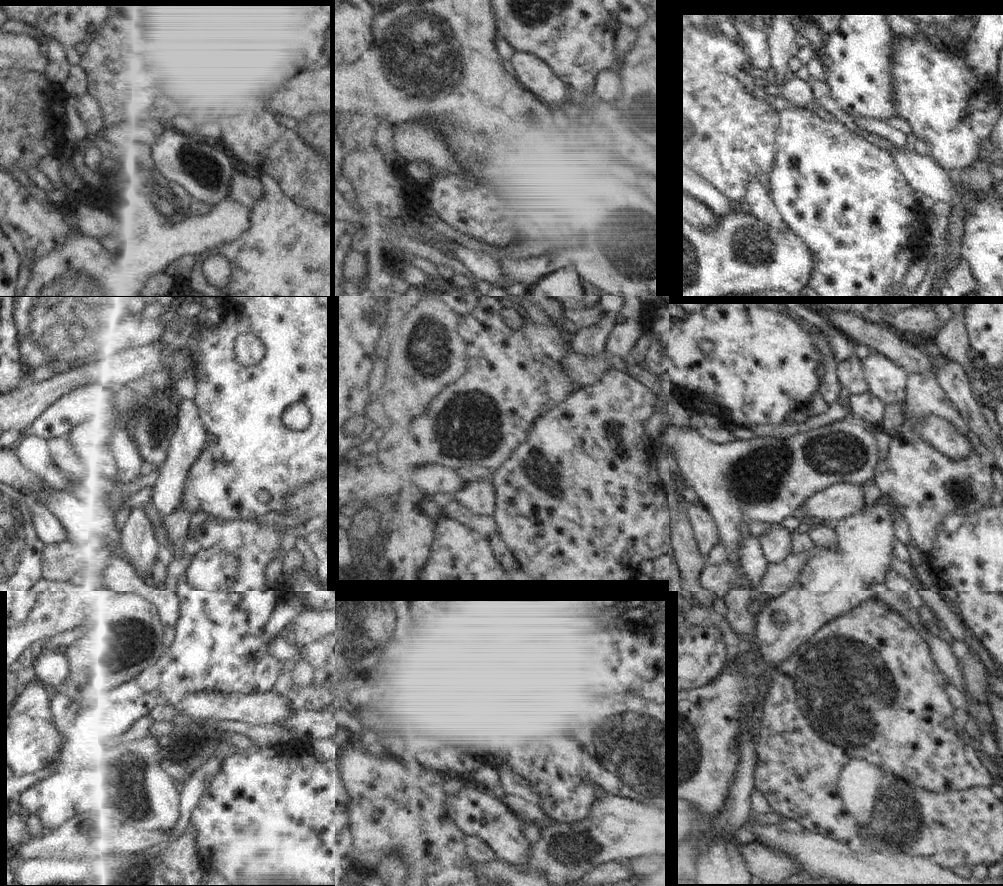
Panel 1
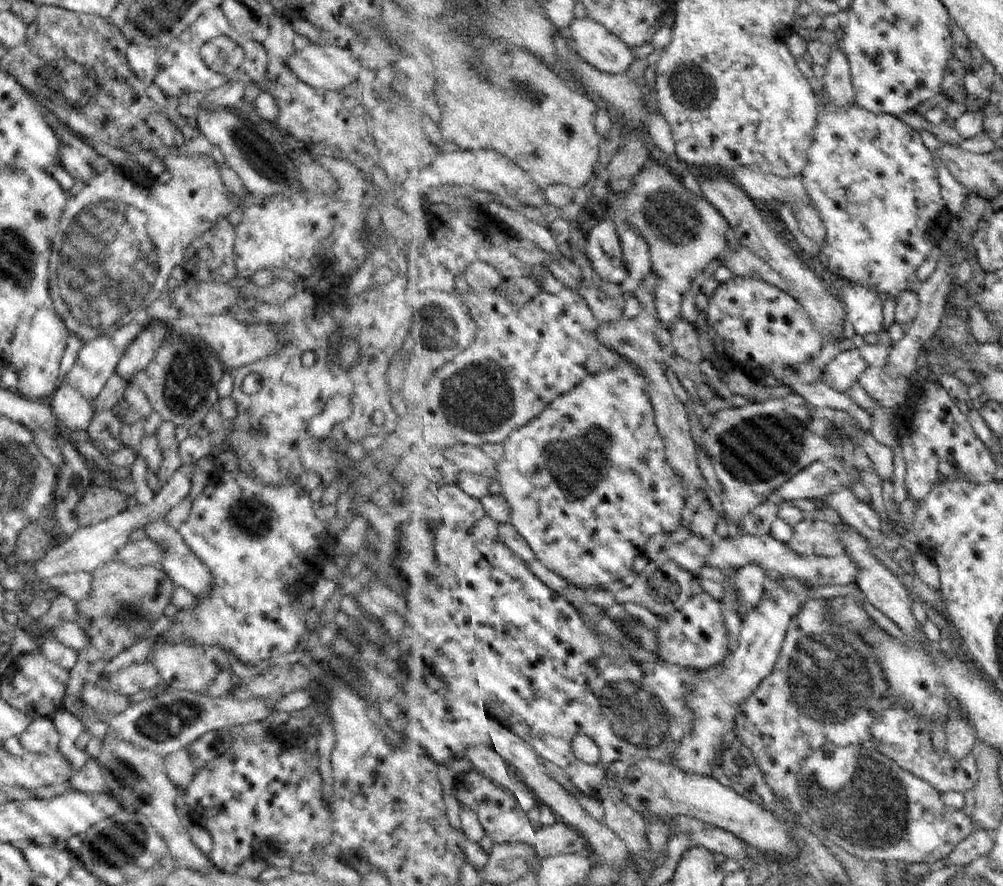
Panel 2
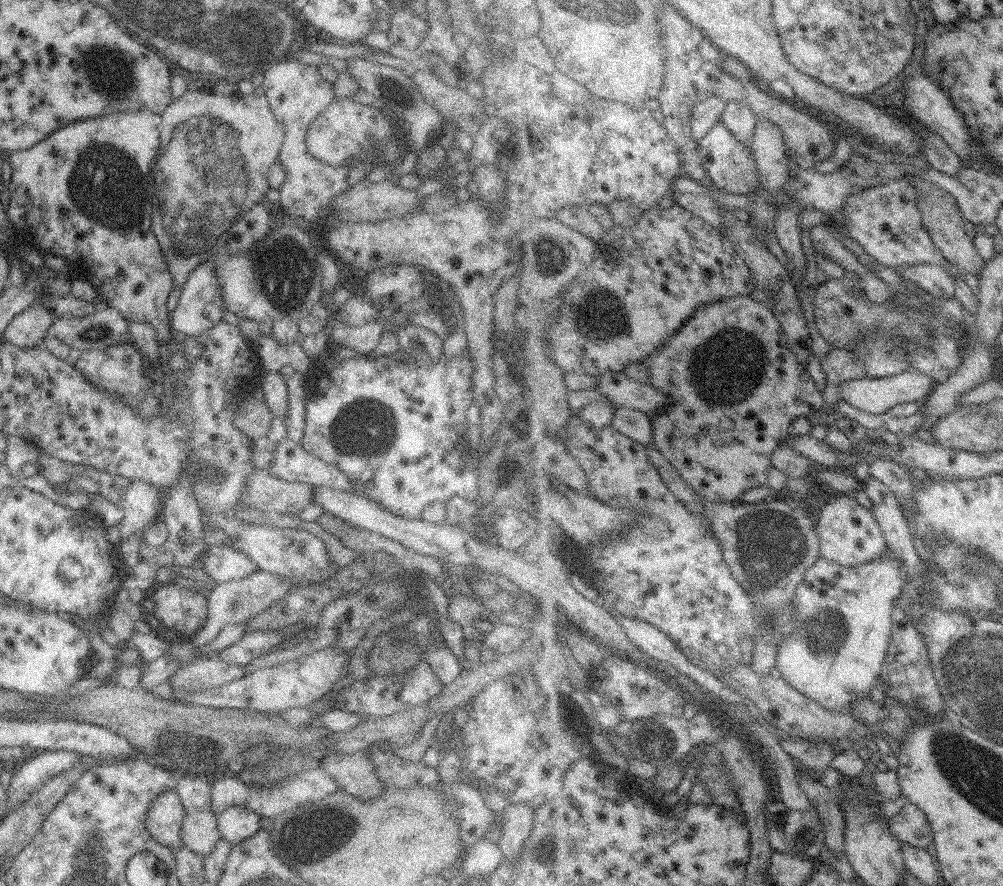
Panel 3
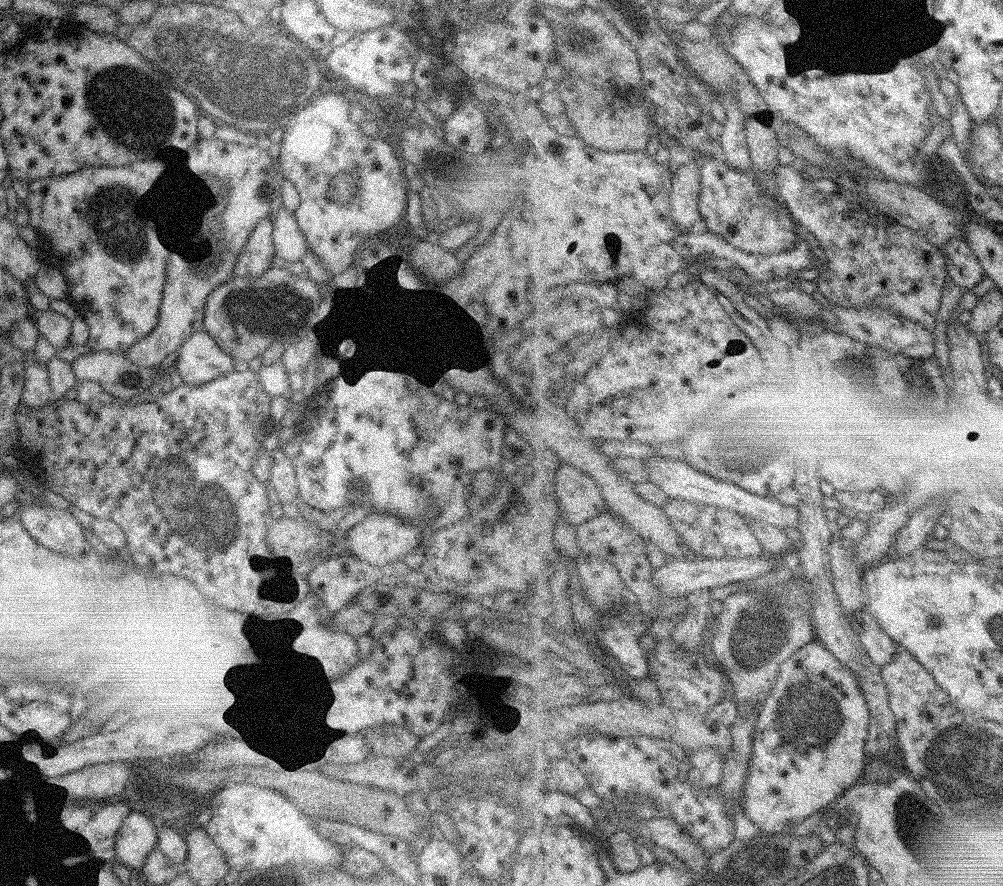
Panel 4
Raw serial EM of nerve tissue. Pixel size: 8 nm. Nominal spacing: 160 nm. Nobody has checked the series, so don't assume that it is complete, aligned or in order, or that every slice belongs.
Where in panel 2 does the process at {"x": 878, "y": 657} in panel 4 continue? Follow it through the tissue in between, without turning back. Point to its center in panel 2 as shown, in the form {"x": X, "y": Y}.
{"x": 696, "y": 637}

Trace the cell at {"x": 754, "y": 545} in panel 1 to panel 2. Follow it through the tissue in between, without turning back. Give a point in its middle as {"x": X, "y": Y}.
{"x": 750, "y": 589}

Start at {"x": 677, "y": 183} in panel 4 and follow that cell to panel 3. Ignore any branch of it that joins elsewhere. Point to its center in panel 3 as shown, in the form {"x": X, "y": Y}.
{"x": 708, "y": 114}

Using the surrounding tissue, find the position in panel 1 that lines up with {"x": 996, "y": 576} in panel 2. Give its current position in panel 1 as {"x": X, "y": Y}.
{"x": 995, "y": 587}

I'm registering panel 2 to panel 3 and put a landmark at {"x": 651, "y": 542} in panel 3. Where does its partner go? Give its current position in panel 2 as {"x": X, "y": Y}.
{"x": 512, "y": 626}

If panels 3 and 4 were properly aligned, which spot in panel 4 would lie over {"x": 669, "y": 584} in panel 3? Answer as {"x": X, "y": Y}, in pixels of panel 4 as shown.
{"x": 660, "y": 655}

